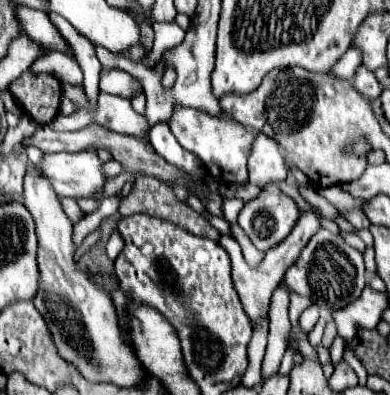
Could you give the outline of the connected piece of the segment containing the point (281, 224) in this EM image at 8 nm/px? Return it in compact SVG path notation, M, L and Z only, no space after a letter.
M267 185L257 199L245 203L237 223L259 251L269 251L291 233L297 219L295 201L275 185Z

